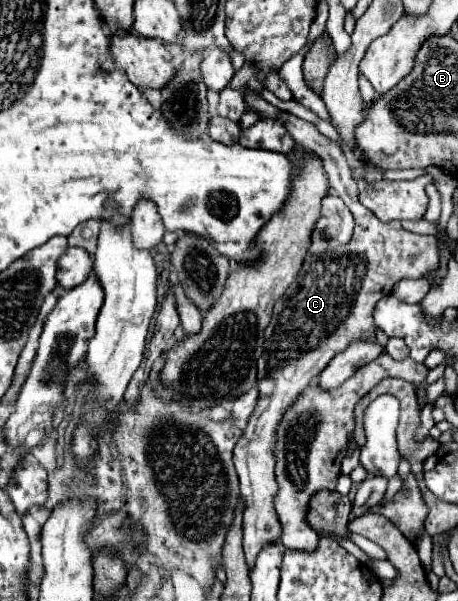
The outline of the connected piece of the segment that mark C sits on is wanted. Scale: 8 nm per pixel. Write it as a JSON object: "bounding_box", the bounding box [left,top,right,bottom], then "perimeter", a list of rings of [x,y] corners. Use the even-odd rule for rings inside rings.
{"bounding_box":[234,95,438,567],"perimeter":[[[250,95],[250,107],[258,109],[266,117],[280,117],[290,129],[294,141],[314,151],[324,161],[324,171],[328,175],[330,187],[338,193],[338,197],[346,203],[356,219],[354,235],[348,245],[340,245],[336,249],[328,249],[324,253],[314,253],[304,259],[304,265],[298,273],[298,279],[286,289],[286,293],[274,305],[274,315],[270,325],[264,331],[264,351],[258,359],[258,405],[256,413],[252,413],[242,439],[234,449],[234,465],[240,477],[240,493],[244,501],[242,515],[242,539],[244,539],[244,555],[248,567],[256,561],[260,549],[280,537],[280,523],[276,517],[276,509],[272,505],[276,495],[276,479],[274,479],[274,437],[276,425],[284,415],[284,409],[296,401],[300,389],[312,383],[328,361],[340,353],[348,341],[376,339],[374,325],[374,307],[376,303],[392,293],[394,283],[400,279],[420,279],[438,269],[438,239],[426,235],[414,235],[402,229],[400,221],[382,223],[374,213],[364,209],[358,201],[358,185],[352,181],[350,167],[346,163],[346,155],[336,145],[336,141],[324,137],[316,125],[298,119],[292,113],[280,111],[274,105],[266,103],[258,95]]]}

